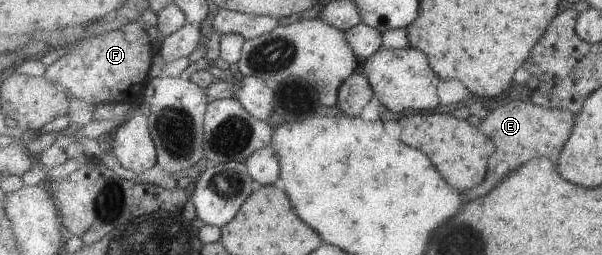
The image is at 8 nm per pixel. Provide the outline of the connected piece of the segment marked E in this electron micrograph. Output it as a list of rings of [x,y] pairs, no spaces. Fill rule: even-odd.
[[[513,100],[505,106],[499,106],[482,120],[480,130],[494,140],[496,150],[490,158],[487,172],[487,182],[475,188],[475,196],[489,194],[505,176],[507,172],[517,170],[519,166],[531,161],[533,158],[544,157],[557,162],[565,149],[566,143],[574,132],[577,115],[562,109],[546,108],[535,105],[531,100]]]

